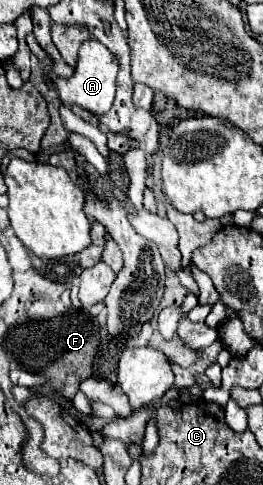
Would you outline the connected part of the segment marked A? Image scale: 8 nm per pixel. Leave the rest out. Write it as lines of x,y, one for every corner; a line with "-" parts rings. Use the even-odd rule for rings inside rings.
33,34
27,36
27,44
29,44
31,52
37,56
37,60
43,68
45,84
51,90
57,92
59,100
65,106
69,106
69,108
71,106
81,106
95,116
103,116
105,112
109,112
109,108
113,106
113,100
115,100
115,86
117,86
115,78
117,78
119,64
117,64
117,58
99,40
87,40
87,42
81,44
81,48
79,48
79,70
75,70
75,74
71,78
61,78
53,72
53,58
37,44

